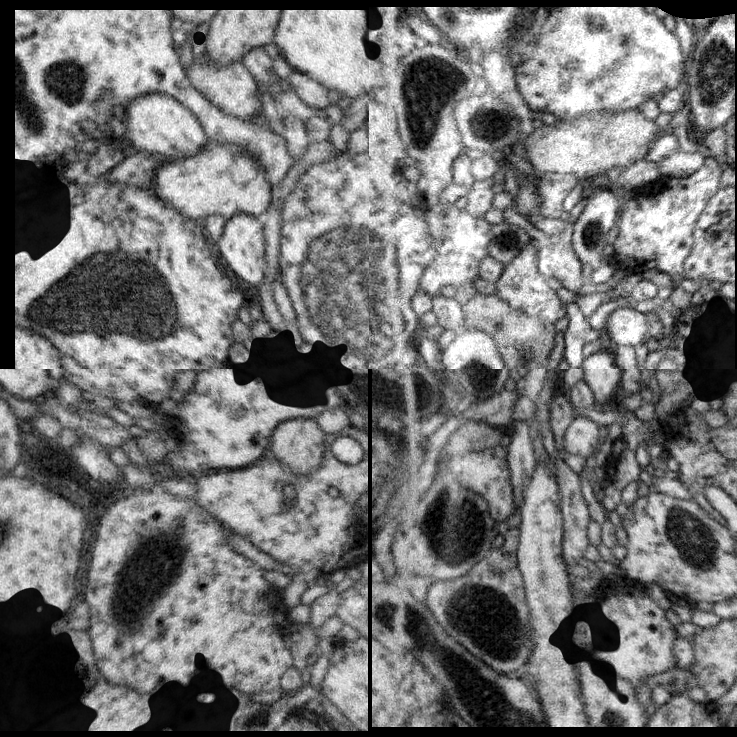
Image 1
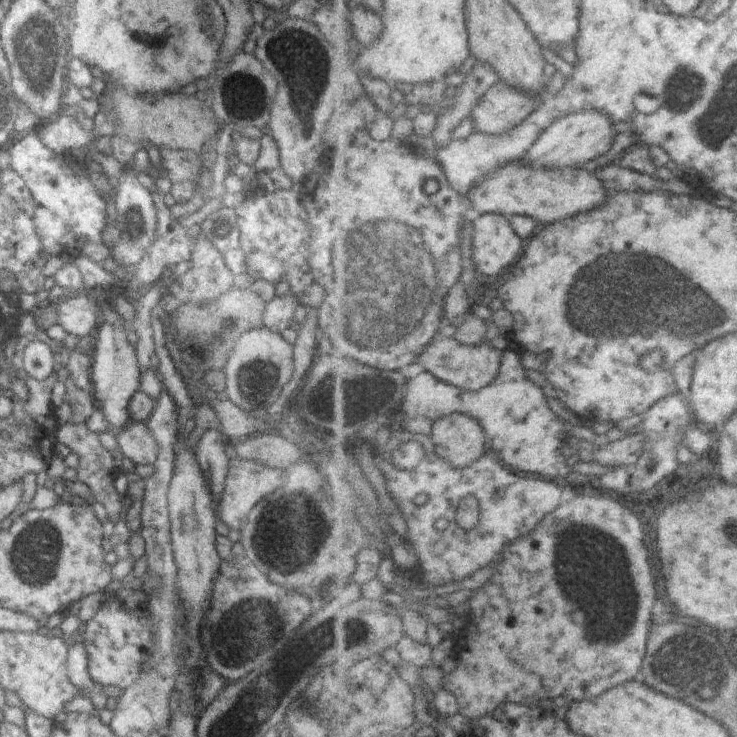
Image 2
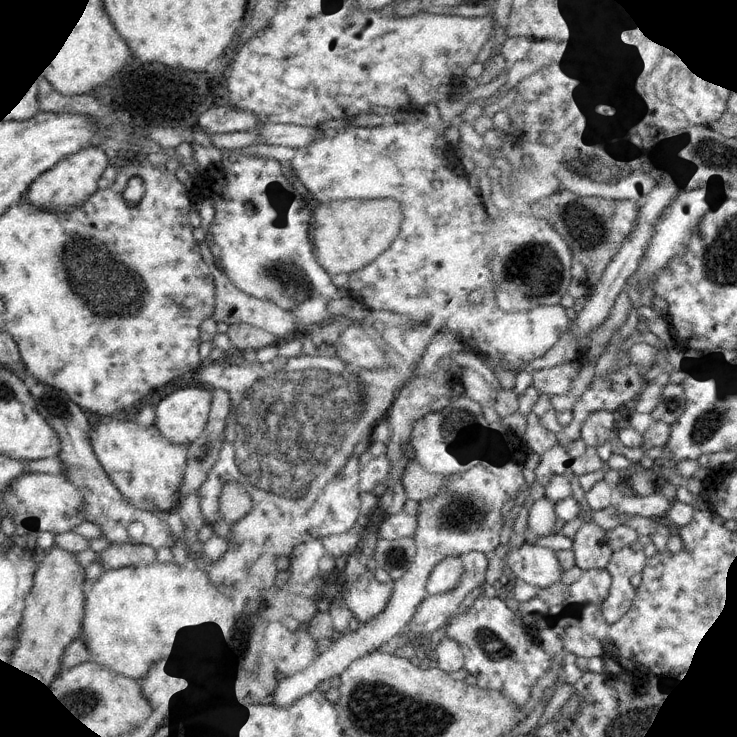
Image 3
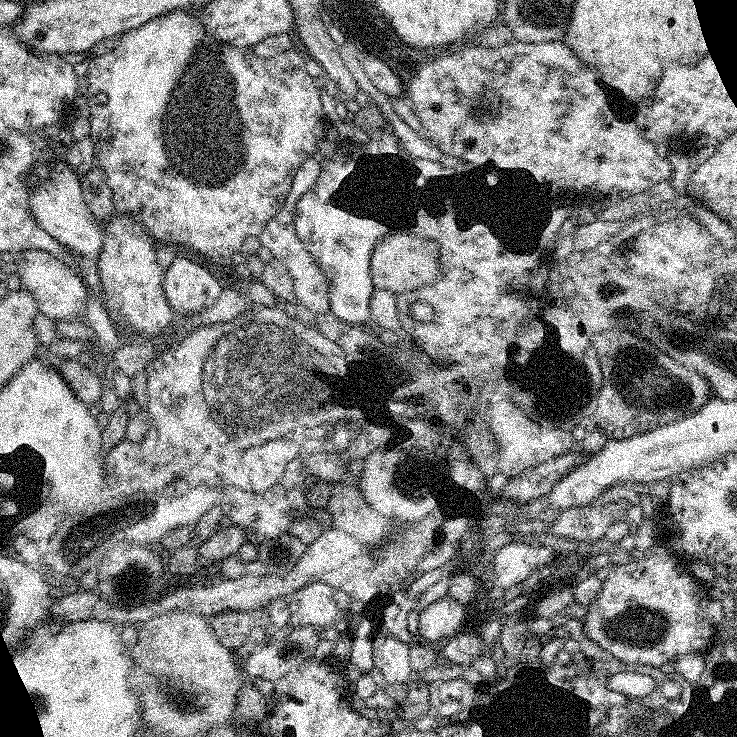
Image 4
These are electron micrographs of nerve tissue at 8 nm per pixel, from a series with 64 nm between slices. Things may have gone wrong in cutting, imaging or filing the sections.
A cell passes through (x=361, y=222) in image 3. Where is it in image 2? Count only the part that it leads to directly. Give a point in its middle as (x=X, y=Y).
(x=457, y=440)

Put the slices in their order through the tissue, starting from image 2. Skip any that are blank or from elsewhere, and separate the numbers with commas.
2, 1, 4, 3

